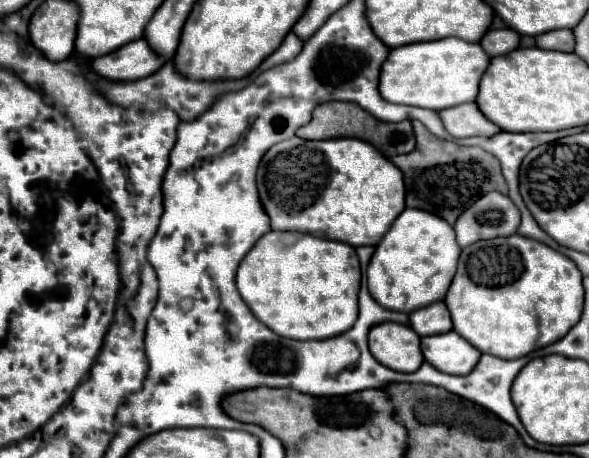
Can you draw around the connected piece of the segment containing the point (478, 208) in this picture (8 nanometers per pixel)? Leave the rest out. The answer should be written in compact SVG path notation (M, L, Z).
M489 192L457 218L457 244L465 248L479 240L511 236L517 232L519 222L521 214L511 198L501 192Z

